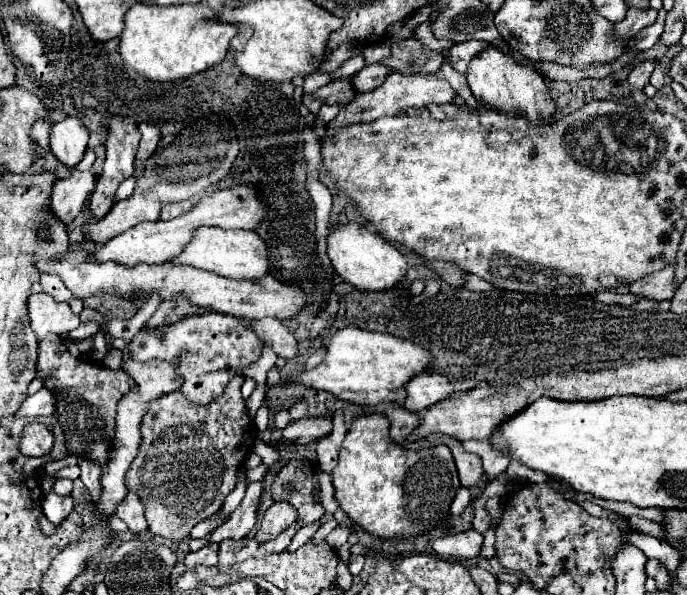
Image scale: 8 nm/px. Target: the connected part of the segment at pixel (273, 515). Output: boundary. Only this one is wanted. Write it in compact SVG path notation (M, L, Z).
M285 501L273 503L261 519L261 533L255 533L257 541L269 541L277 537L283 529L297 523L297 509Z

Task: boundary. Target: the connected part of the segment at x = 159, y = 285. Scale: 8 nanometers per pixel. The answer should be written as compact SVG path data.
M71 251L63 257L63 261L39 261L37 267L41 269L41 273L59 275L65 281L67 289L79 299L87 299L89 295L97 295L97 293L113 293L113 295L125 297L129 293L135 293L137 289L143 295L159 291L163 299L171 299L177 293L183 293L189 301L201 307L211 307L213 311L219 311L219 313L227 313L227 315L241 317L241 319L275 317L279 321L293 319L307 305L301 287L281 283L273 275L265 275L259 281L235 281L235 279L227 279L227 277L221 277L217 273L209 273L203 269L195 269L187 265L171 265L171 263L161 263L161 265L143 263L133 269L127 269L119 263L87 261L85 251Z

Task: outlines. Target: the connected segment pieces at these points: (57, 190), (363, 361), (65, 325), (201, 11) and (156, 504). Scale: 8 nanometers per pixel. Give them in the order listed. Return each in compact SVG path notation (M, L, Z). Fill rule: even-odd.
M73 169L71 177L55 181L53 195L49 197L49 207L53 207L53 215L57 215L61 223L69 225L81 213L93 187L95 179L91 171Z
M345 327L331 335L327 341L327 357L313 371L303 371L299 375L291 375L295 385L323 389L333 393L341 401L357 403L357 405L377 405L381 401L395 401L399 405L405 403L405 383L413 379L413 375L421 375L421 371L429 371L433 357L429 351L419 347L413 341L373 333L357 327Z
M47 293L31 295L27 305L29 305L31 329L39 339L45 339L45 335L49 333L63 335L81 323L67 303L57 303Z
M207 3L183 5L133 5L125 15L119 53L131 69L151 81L173 81L201 73L221 63L229 51L229 41L239 33L231 23L221 23Z
M237 375L237 379L233 379L233 383L225 387L225 395L221 395L221 399L213 399L213 403L207 405L193 403L179 391L151 403L151 409L141 423L143 441L139 453L125 475L129 491L137 493L145 503L145 517L151 533L171 541L189 537L189 531L199 521L205 521L213 513L217 513L223 507L225 497L235 489L239 465L245 461L257 439L257 427L247 415L245 399L241 395L243 381L245 377Z

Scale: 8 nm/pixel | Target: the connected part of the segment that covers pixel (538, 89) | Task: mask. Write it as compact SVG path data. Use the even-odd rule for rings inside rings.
M485 47L485 51L481 51L473 63L469 63L467 81L479 103L487 103L501 111L521 111L533 125L551 119L555 113L555 103L549 95L549 87L543 75L535 67L517 63L511 55L497 51L497 47Z

